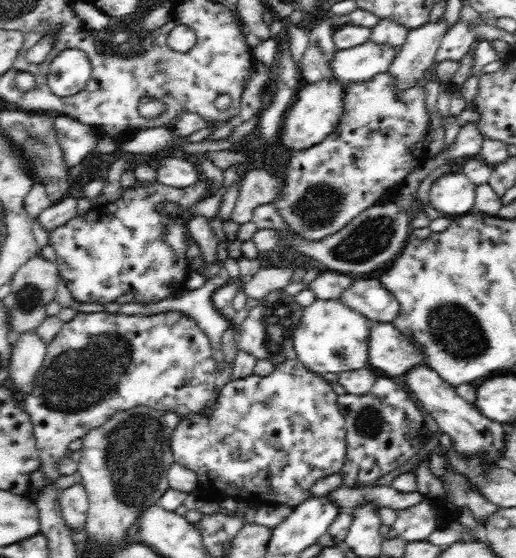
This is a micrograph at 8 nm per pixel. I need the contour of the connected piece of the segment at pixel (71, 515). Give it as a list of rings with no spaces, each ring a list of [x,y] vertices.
[[[82,482],[60,490],[57,503],[61,506],[62,517],[70,530],[85,528],[89,497]]]

